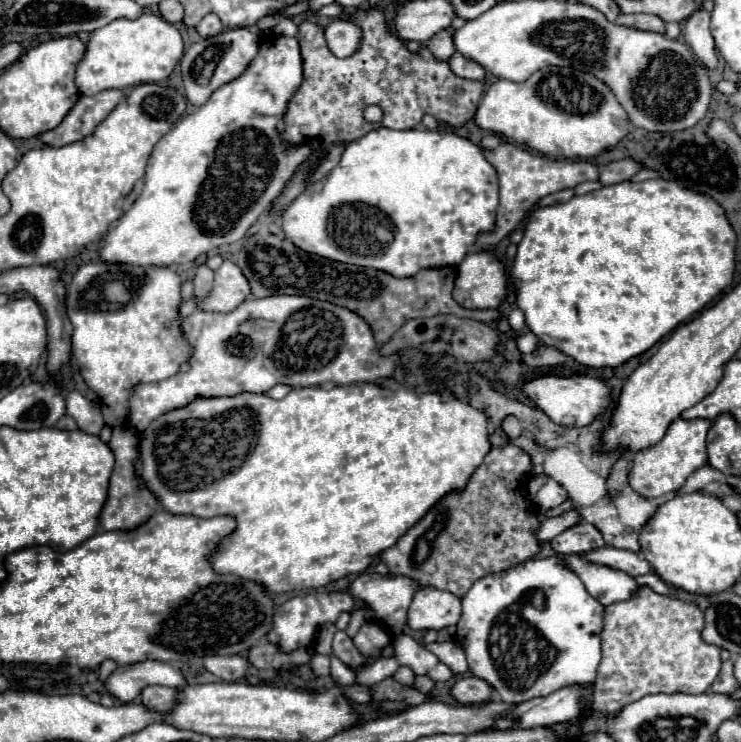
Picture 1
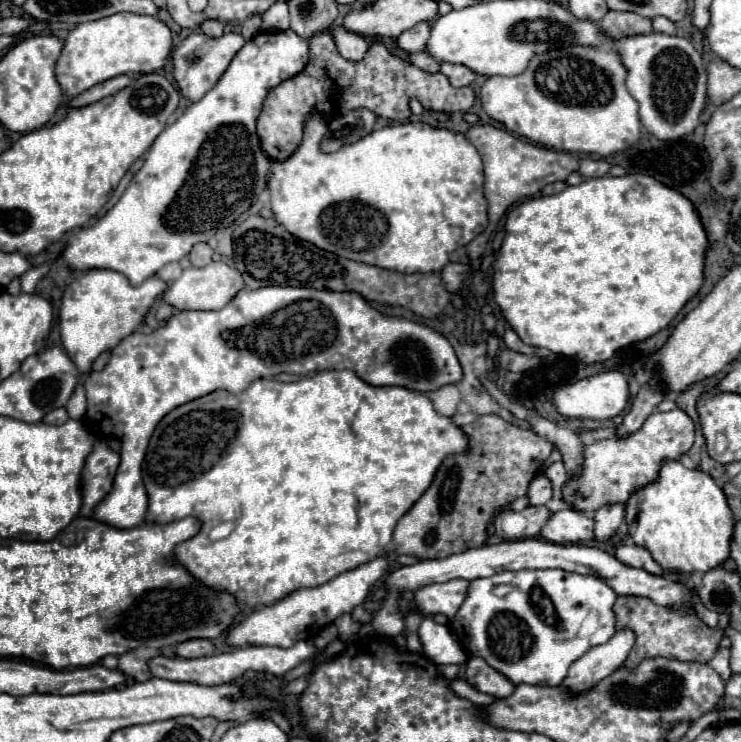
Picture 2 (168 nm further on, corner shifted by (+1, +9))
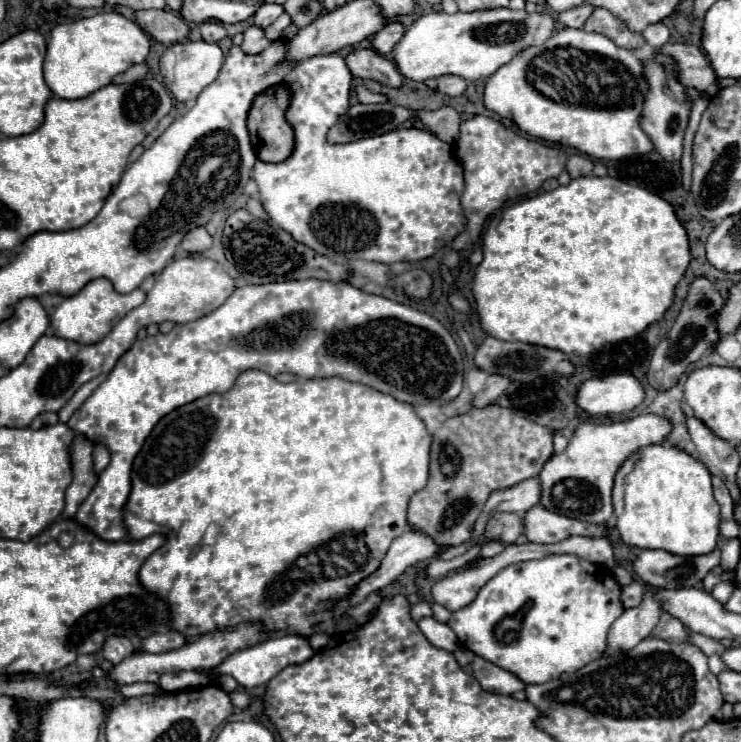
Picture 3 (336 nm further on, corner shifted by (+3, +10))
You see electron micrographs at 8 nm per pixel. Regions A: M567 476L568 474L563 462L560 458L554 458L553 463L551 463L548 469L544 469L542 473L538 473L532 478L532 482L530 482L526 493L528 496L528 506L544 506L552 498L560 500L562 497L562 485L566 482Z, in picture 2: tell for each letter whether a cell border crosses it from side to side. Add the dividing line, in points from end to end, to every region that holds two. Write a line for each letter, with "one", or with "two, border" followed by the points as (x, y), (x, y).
A: two, border (541, 473), (550, 481), (553, 497)

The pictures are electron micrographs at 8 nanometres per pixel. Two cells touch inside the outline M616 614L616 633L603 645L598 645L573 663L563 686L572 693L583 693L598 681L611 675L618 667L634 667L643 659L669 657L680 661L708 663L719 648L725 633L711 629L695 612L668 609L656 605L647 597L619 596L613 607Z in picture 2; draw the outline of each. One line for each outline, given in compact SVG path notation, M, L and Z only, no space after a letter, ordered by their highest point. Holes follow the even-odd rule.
M619 596L613 607L616 614L616 630L630 629L636 634L636 641L623 666L634 667L643 659L669 657L680 661L708 663L719 648L725 633L711 629L695 612L668 609L656 605L647 597Z
M617 629L603 645L598 645L573 663L563 686L572 693L583 693L598 681L611 675L623 666L636 641L636 634L630 629Z

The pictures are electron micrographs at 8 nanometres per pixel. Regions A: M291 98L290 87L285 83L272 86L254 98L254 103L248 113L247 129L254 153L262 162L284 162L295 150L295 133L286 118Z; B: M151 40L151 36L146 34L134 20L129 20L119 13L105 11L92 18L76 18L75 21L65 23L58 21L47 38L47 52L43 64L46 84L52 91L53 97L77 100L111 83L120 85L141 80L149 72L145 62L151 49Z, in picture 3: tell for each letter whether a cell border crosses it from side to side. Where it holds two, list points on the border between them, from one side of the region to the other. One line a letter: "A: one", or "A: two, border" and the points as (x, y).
A: one
B: two, border (144, 63), (134, 63), (118, 73), (111, 82)

